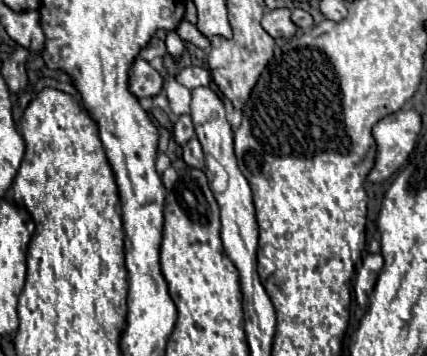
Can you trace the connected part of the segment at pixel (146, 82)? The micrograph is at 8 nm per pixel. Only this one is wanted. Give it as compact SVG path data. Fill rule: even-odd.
M137 56L129 70L129 90L137 98L143 98L143 96L151 98L151 96L159 94L161 88L163 88L163 80L161 80L159 72L155 68L151 68L149 62L145 62L143 58Z

